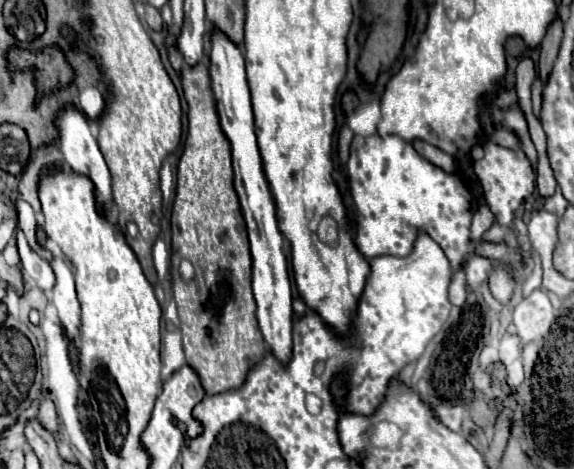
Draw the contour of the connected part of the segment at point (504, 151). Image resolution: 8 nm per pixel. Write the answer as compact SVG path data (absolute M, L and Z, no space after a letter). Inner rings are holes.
M488 142L484 146L484 158L474 162L474 172L476 172L479 182L482 184L485 200L488 202L492 214L494 214L494 224L490 226L490 230L484 232L484 236L480 240L502 244L506 240L506 234L512 228L512 220L516 216L516 208L520 208L524 198L534 192L536 174L532 170L530 160L526 158L526 154L520 148L510 150L510 148L496 146L494 142Z

